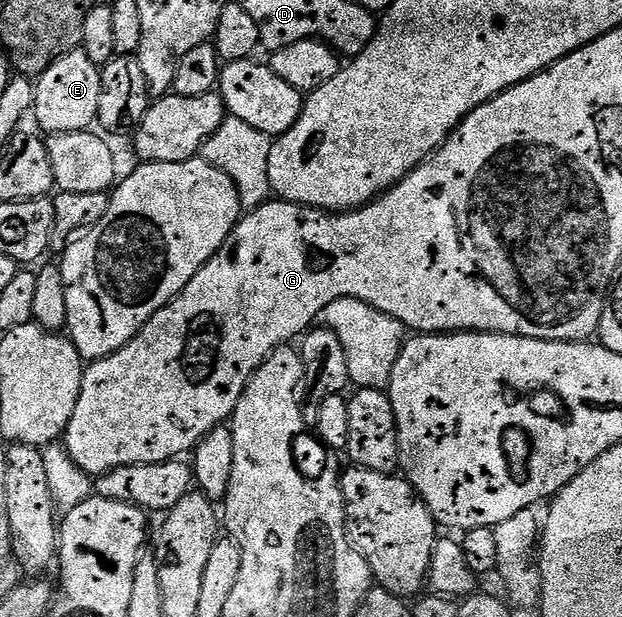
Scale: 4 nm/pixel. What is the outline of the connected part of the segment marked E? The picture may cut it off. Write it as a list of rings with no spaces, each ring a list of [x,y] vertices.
[[[80,46],[65,52],[37,77],[32,120],[43,133],[84,132],[95,127],[100,110],[102,69]]]

